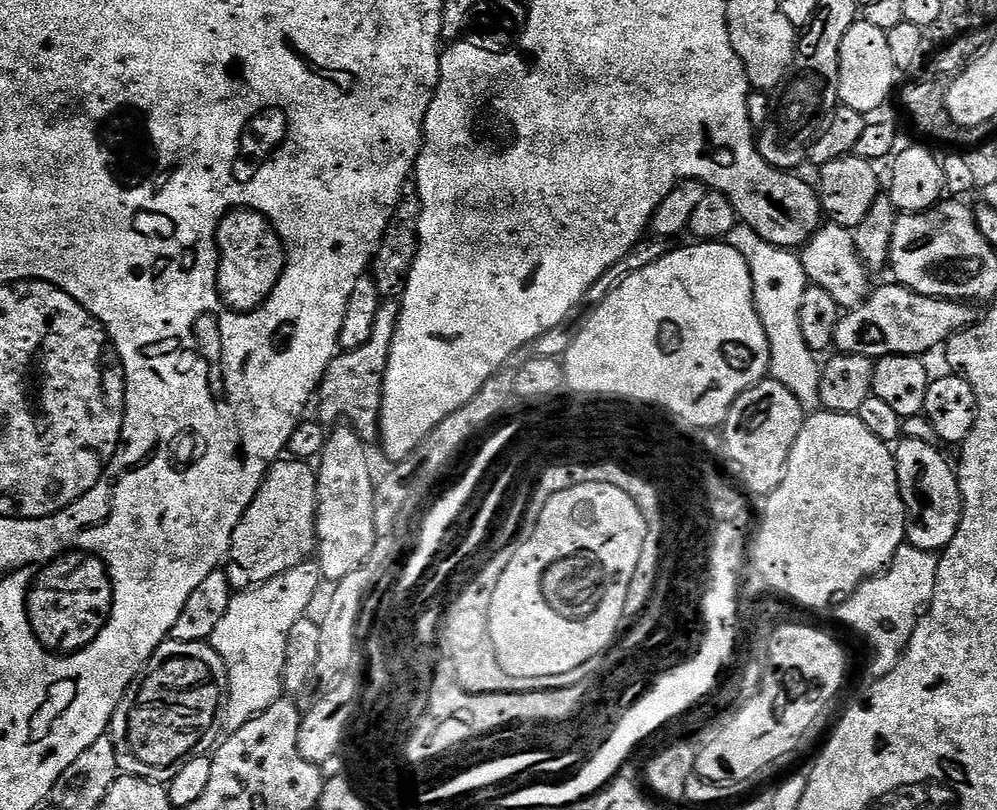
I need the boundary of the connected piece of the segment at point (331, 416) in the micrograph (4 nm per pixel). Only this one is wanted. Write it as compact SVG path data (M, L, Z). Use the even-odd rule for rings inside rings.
M385 299L378 310L378 318L374 318L374 334L370 334L369 340L362 346L358 346L356 350L341 351L330 362L318 389L321 416L319 419L325 425L332 426L337 422L347 422L356 429L356 433L364 441L372 442L377 439L380 431L380 407L386 362L390 358L390 342L394 338L399 317L399 299Z

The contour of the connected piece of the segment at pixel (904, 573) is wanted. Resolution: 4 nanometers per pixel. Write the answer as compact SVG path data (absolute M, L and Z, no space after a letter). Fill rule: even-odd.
M906 542L896 551L887 570L865 580L835 609L836 616L842 623L849 624L854 631L861 632L872 643L872 648L876 651L876 661L872 668L877 677L886 675L904 655L904 647L908 644L916 621L932 601L937 570L937 553L918 550L913 544Z

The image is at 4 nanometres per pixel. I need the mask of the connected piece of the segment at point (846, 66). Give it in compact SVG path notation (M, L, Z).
M863 18L846 30L846 38L842 38L840 47L840 69L838 70L838 90L840 104L850 106L850 110L866 113L878 110L889 103L892 91L896 88L898 70L894 66L894 58L890 54L888 33L870 26Z

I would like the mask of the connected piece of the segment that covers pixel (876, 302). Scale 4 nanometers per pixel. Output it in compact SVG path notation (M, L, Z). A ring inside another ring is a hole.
M889 282L880 289L873 291L868 299L863 300L856 308L849 308L841 315L836 331L835 351L840 354L858 354L859 356L870 356L879 358L882 356L919 356L931 348L939 349L947 344L955 332L969 328L978 319L973 305L958 300L945 300L942 296L923 296L909 288L903 288L901 284Z

